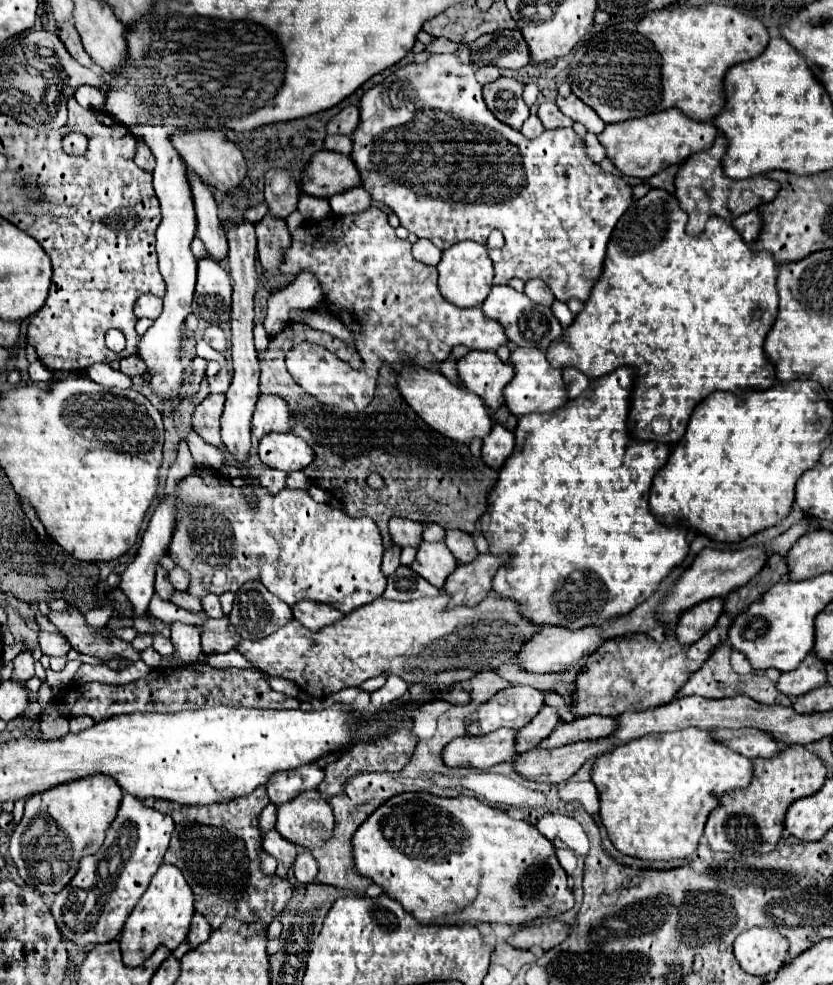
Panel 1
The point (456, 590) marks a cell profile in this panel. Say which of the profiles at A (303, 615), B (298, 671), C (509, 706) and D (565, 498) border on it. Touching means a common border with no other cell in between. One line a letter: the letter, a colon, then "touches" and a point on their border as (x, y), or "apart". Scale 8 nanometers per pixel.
A: apart
B: touches (463, 605)
C: apart
D: touches (500, 566)

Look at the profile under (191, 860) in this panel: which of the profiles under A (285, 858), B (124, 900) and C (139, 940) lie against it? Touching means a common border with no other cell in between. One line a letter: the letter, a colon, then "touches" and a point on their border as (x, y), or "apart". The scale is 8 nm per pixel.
A: touches (280, 877)
B: touches (171, 833)
C: touches (185, 880)

